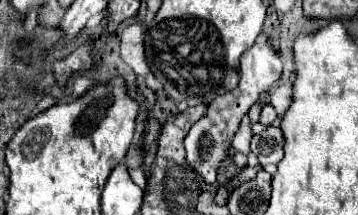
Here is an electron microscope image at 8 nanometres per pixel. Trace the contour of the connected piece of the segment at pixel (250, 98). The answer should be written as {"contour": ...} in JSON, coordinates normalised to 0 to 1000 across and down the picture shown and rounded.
{"contour":[[[726,163],[715,181],[715,209],[704,209],[693,237],[682,237],[682,256],[670,265],[670,386],[665,386],[665,405],[648,414],[648,433],[609,451],[609,470],[598,470],[581,498],[575,535],[531,600],[531,619],[514,656],[520,730],[547,777],[547,795],[570,823],[575,851],[603,842],[603,786],[609,786],[615,749],[637,721],[648,637],[654,637],[676,544],[726,460],[732,433],[743,433],[765,405],[765,386],[782,367],[782,340],[788,340],[788,284],[777,265],[777,237],[765,228],[754,172]]]}

